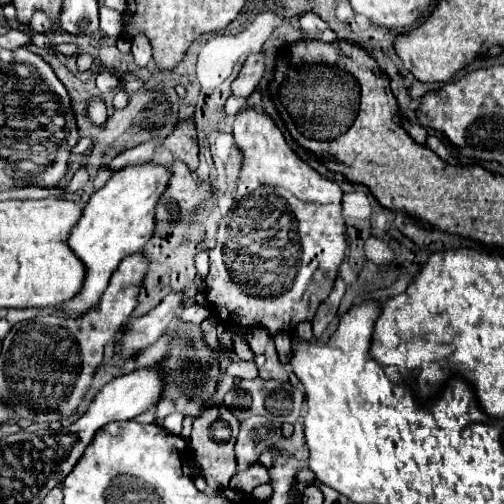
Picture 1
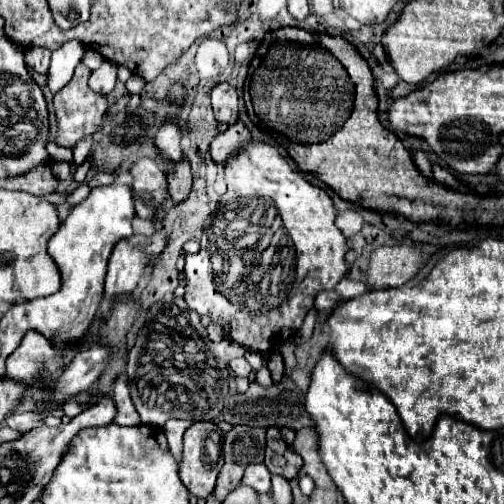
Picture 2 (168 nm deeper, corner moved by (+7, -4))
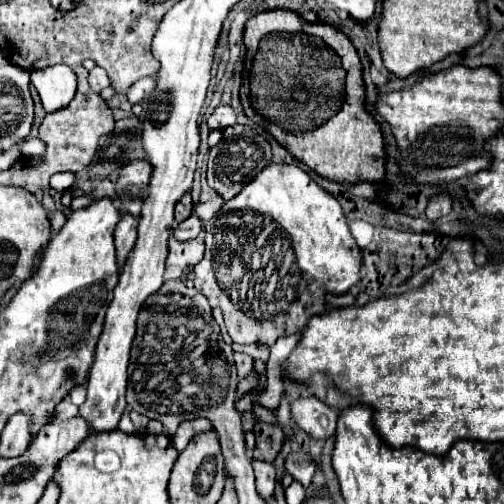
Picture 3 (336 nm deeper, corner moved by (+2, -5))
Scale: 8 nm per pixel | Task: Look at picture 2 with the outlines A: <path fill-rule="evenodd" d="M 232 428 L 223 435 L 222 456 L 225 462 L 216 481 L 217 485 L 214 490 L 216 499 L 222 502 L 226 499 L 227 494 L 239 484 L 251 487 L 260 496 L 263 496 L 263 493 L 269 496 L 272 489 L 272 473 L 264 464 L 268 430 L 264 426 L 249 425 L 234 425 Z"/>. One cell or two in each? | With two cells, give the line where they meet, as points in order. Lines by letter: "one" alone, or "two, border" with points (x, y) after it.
A: two, border (263, 463), (251, 463), (244, 470), (241, 483)

